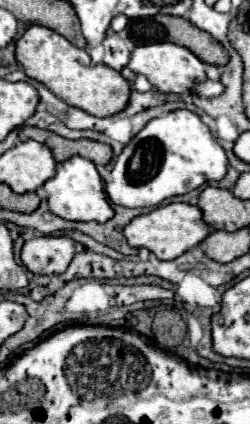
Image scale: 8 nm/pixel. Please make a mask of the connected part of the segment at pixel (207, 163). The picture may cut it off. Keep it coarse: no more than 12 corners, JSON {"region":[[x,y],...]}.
{"region":[[190,110],[150,120],[116,158],[110,202],[154,208],[222,180]]}

